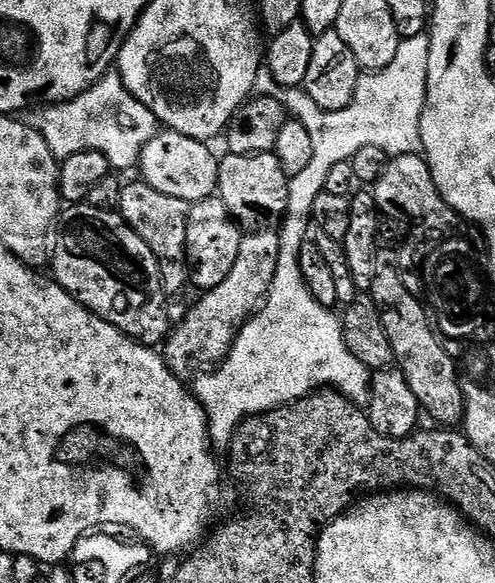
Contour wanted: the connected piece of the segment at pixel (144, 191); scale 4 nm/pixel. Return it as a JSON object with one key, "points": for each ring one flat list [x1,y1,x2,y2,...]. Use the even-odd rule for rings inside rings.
{"points":[[141,180,127,181,120,192,117,213,134,229,136,236,140,236,140,240,152,248,152,256,156,256,158,261,162,287,167,296,174,296,185,286,191,285,190,265,186,259,190,207,191,203,176,200,176,196,164,196,164,192,156,192,156,188]]}

